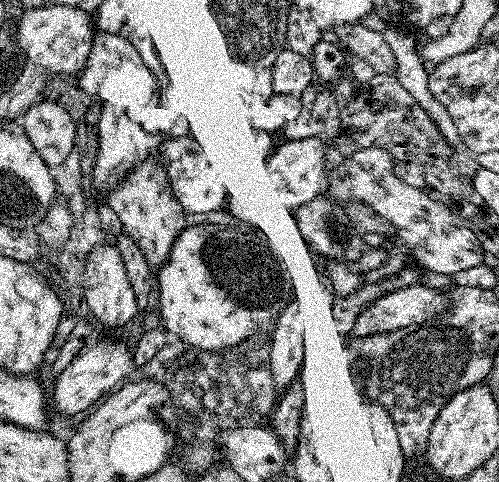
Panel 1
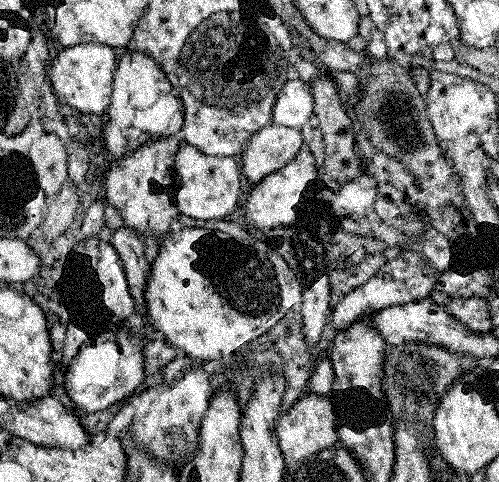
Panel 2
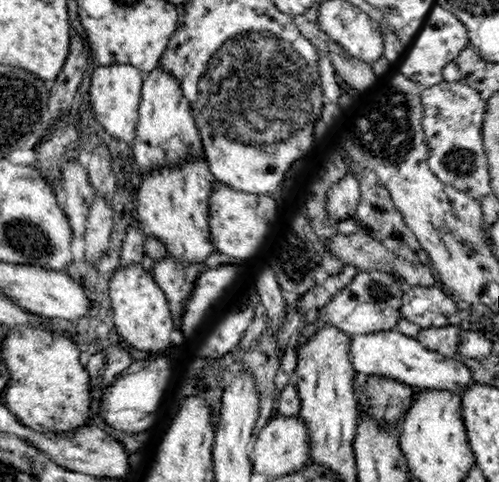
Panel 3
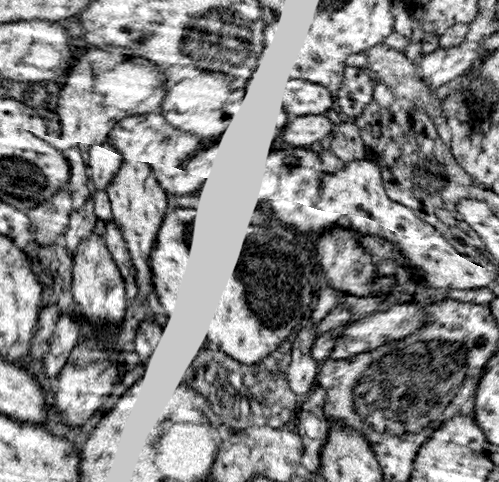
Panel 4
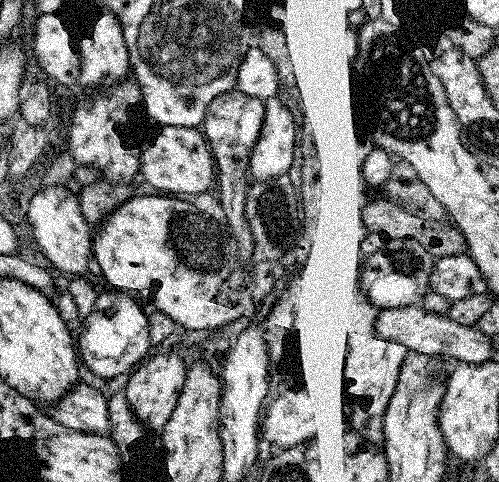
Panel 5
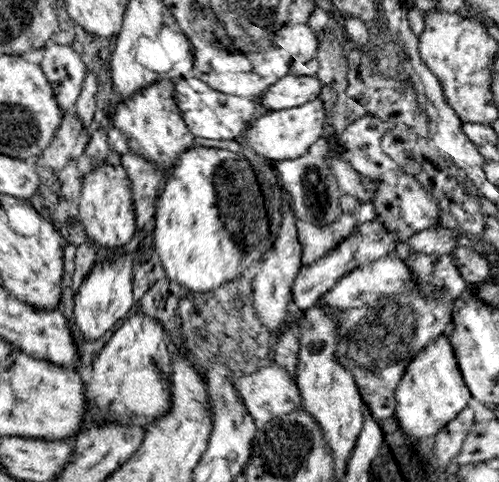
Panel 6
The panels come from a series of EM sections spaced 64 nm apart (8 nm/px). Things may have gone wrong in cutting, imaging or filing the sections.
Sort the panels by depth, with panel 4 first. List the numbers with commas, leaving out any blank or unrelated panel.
4, 1, 6, 2, 3, 5

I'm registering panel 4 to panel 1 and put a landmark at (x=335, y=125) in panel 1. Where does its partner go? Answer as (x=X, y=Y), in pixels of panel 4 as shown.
(x=364, y=146)

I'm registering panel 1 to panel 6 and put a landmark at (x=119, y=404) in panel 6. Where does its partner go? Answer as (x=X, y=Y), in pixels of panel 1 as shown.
(x=112, y=461)

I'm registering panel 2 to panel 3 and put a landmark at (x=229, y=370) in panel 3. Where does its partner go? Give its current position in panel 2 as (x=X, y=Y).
(x=264, y=345)

